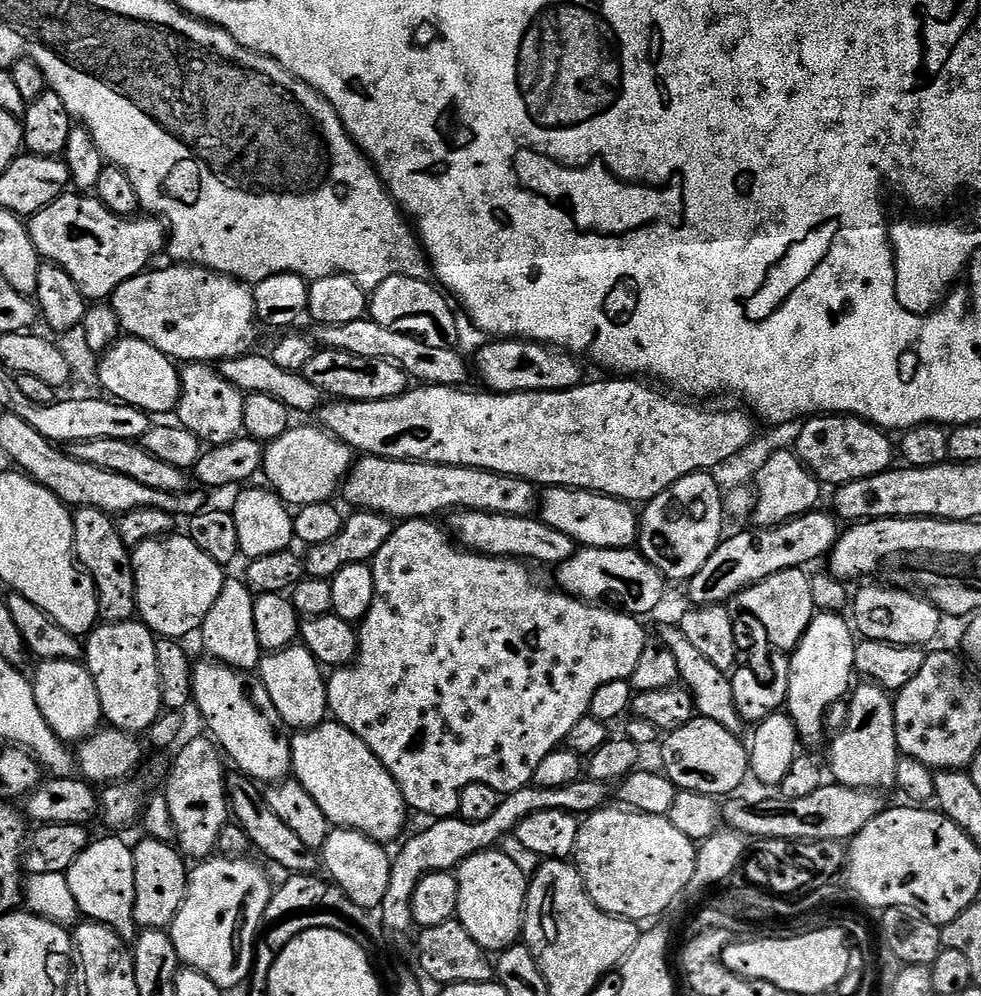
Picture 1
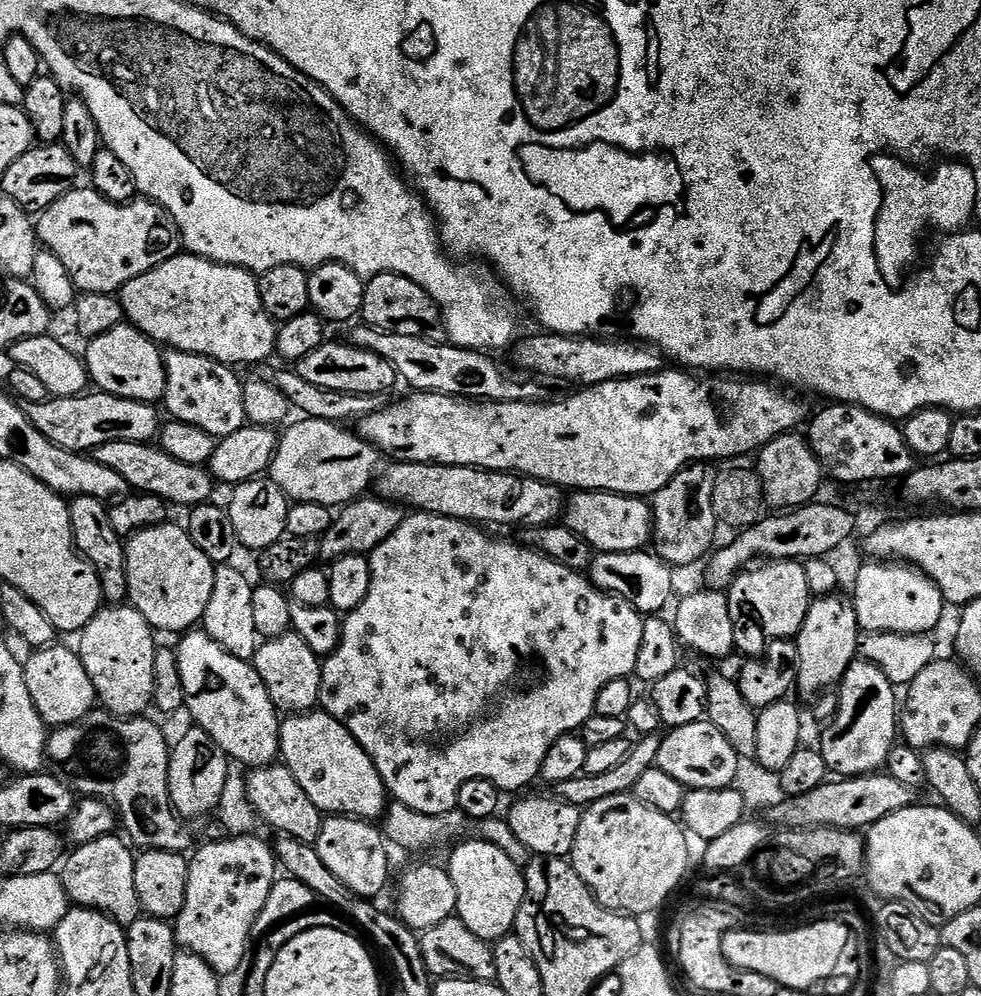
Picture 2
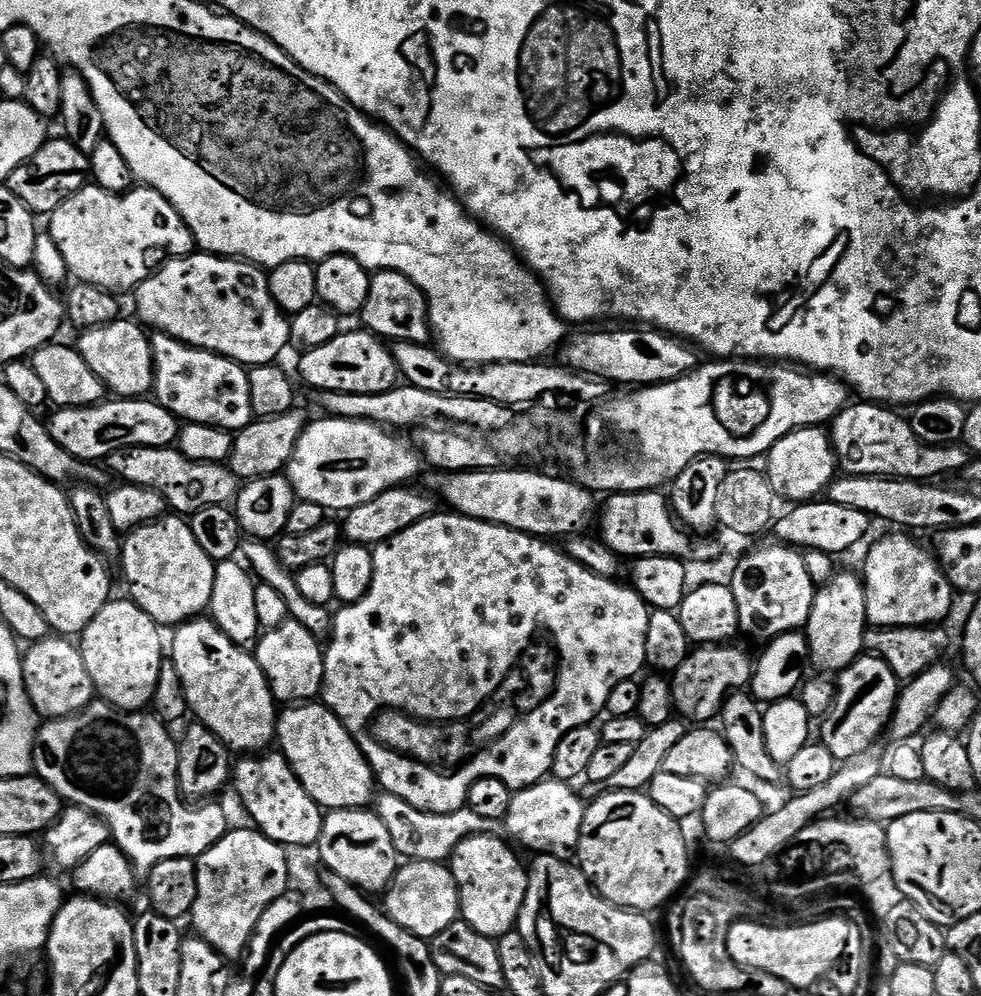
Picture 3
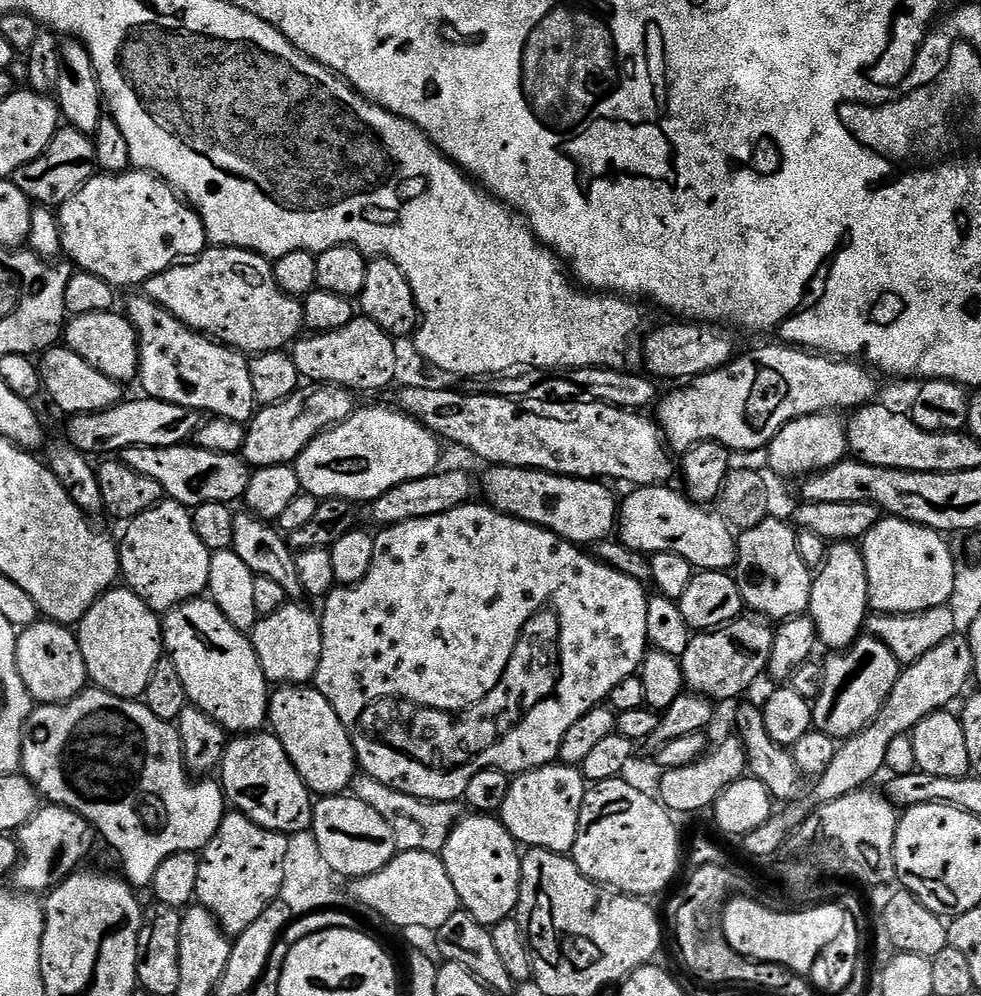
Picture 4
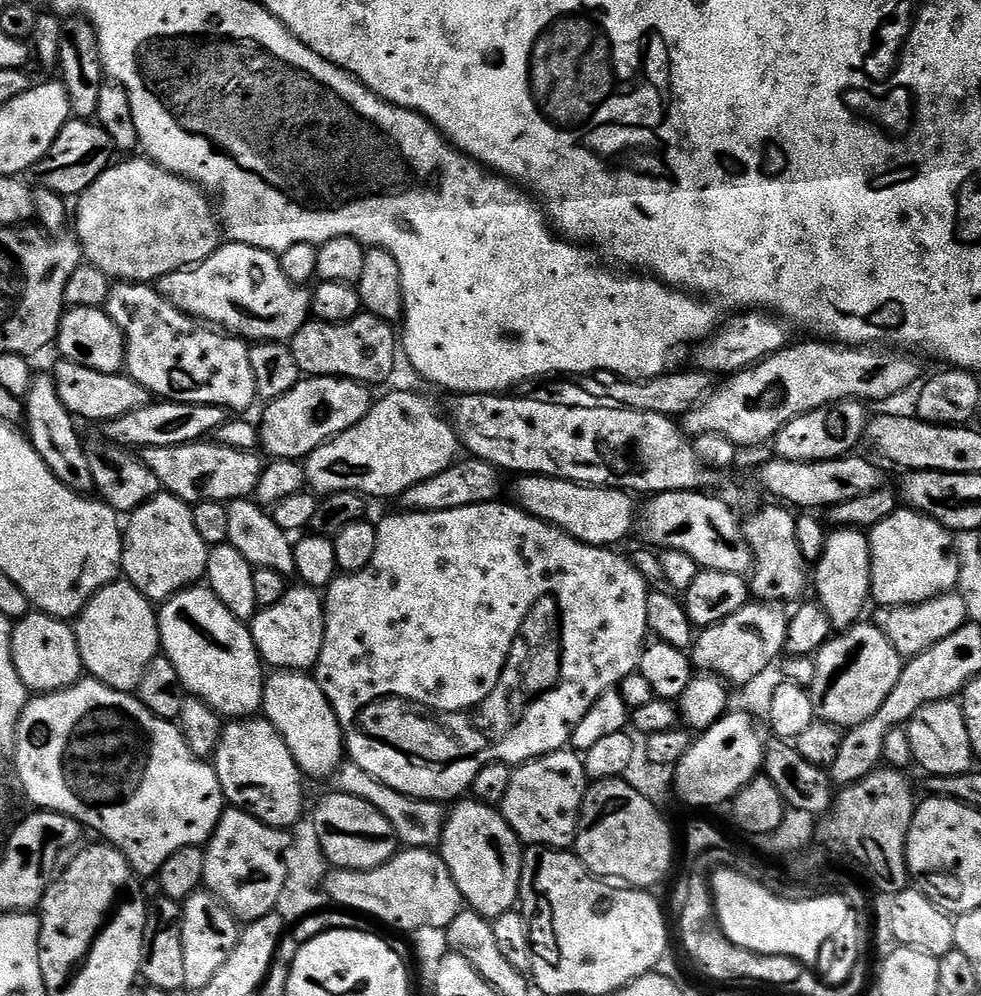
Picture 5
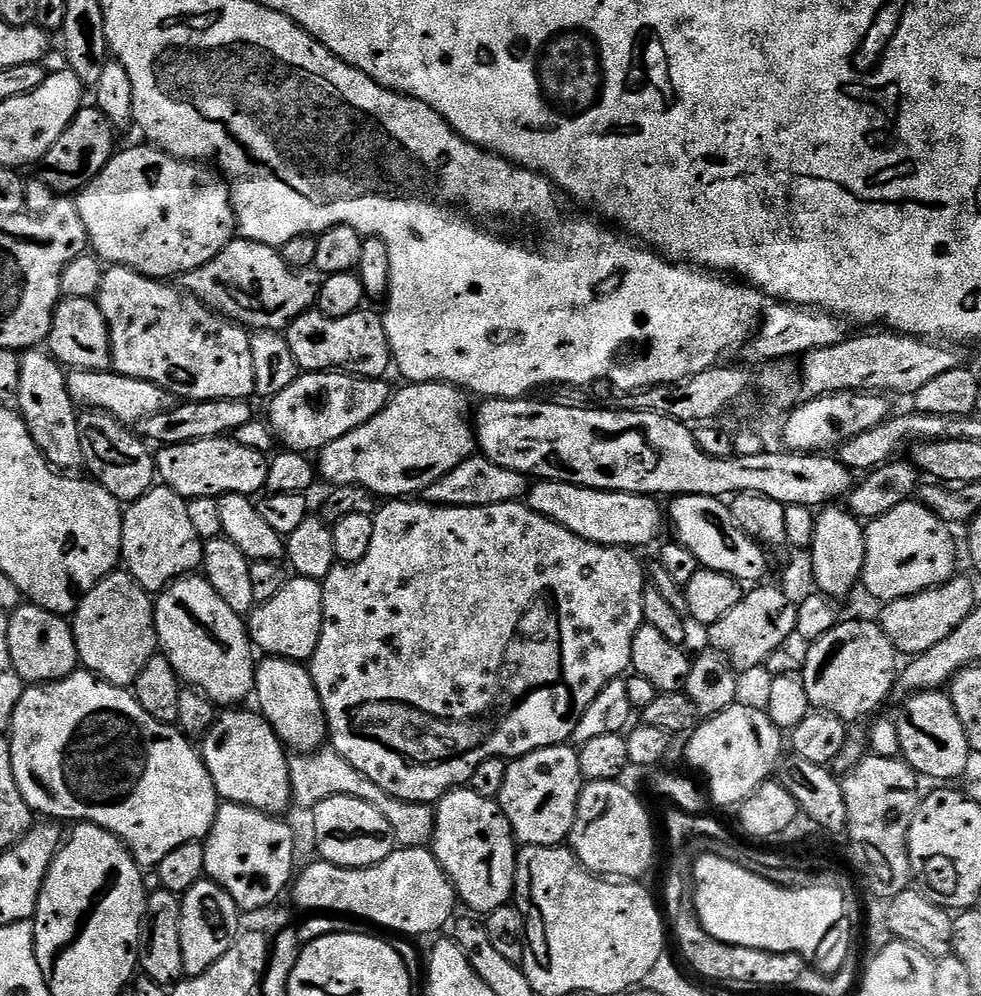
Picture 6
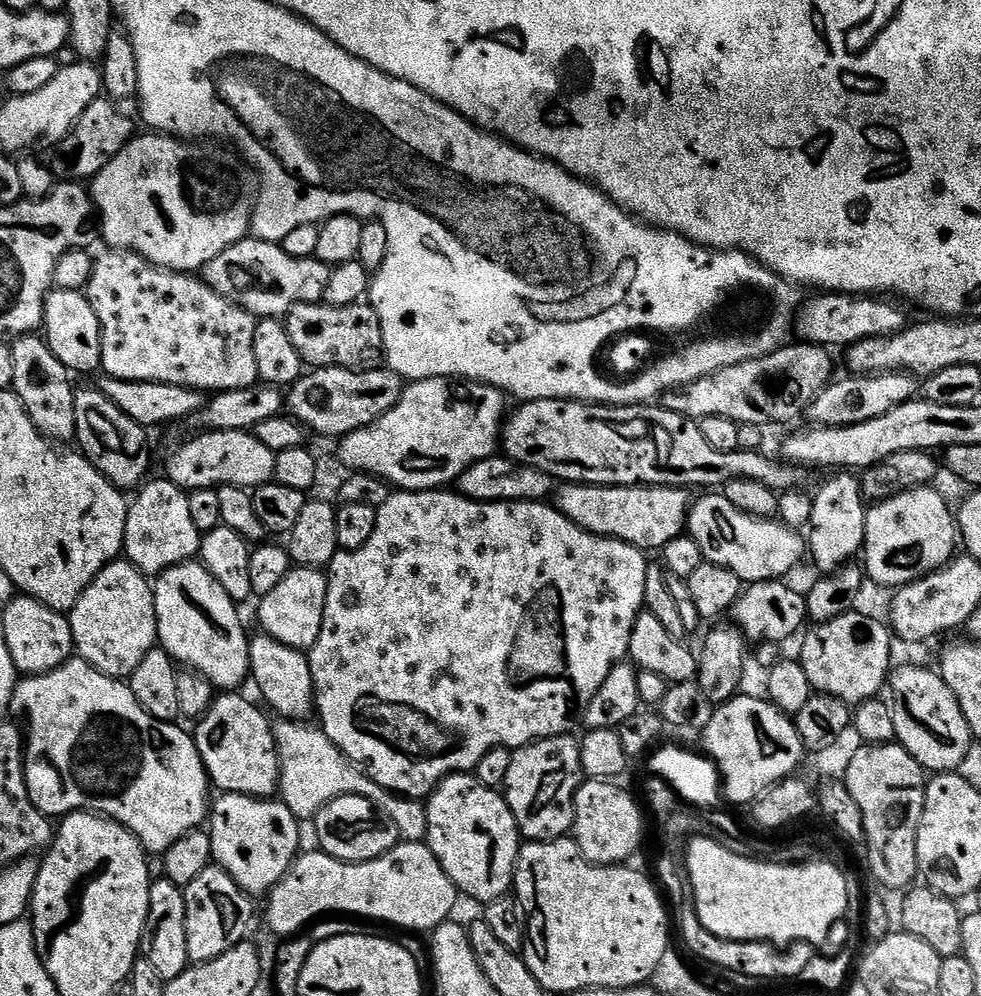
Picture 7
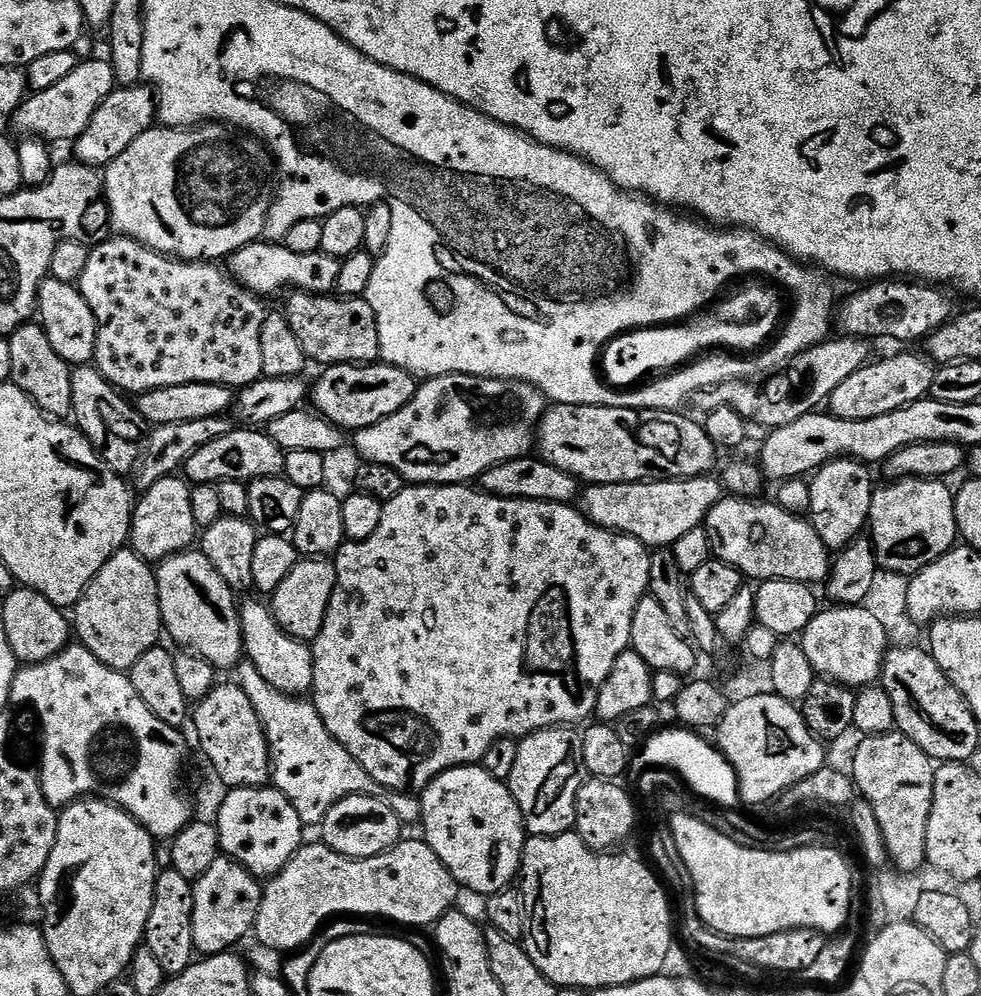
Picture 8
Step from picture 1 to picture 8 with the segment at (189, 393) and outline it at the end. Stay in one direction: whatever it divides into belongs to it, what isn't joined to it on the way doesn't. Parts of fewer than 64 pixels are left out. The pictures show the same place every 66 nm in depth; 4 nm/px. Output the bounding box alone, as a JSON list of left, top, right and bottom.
[78,234,266,394]

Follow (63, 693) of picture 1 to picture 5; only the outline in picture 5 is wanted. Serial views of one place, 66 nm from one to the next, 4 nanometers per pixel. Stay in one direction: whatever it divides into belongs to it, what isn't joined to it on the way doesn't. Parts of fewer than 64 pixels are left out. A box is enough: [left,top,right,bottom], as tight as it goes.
[12,610,85,694]

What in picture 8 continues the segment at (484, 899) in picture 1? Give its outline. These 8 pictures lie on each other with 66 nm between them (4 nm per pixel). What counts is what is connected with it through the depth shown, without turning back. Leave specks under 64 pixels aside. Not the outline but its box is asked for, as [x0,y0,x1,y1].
[419,766,526,898]

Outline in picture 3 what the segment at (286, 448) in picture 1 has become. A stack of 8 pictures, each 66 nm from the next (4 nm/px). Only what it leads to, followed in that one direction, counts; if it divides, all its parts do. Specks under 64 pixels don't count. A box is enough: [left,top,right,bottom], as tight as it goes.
[286,416,422,514]

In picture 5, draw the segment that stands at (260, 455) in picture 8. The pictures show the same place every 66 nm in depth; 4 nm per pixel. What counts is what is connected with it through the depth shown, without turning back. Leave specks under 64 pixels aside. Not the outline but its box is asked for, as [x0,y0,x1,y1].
[142,442,265,506]

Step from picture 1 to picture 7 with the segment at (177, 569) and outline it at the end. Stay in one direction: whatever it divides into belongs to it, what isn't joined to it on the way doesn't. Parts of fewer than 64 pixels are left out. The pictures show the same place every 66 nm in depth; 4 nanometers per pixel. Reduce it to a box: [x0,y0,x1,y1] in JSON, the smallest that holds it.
[123,478,201,578]

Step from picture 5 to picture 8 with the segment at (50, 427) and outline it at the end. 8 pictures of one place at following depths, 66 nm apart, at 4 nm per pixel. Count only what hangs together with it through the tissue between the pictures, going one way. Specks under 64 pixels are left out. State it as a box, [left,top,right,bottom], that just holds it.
[7,322,73,418]

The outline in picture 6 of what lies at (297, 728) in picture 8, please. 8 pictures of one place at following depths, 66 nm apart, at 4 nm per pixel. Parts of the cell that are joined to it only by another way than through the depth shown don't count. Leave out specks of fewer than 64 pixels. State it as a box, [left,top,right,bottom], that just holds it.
[289,750,435,848]

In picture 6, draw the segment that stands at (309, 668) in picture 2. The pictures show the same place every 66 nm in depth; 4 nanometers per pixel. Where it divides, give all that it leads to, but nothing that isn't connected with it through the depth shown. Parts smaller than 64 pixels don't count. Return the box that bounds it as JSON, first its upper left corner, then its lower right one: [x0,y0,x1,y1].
[246,575,324,661]

